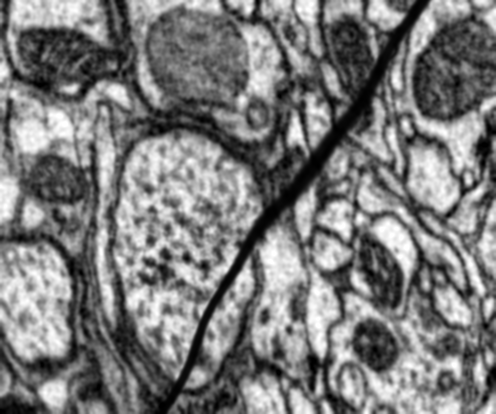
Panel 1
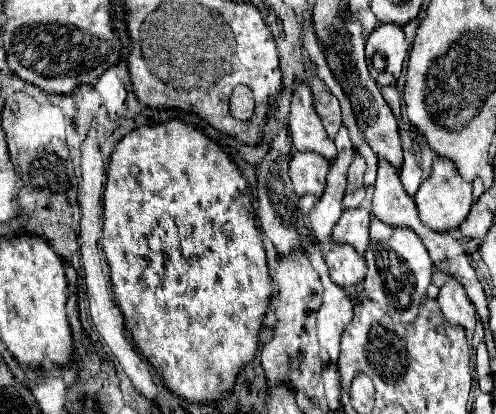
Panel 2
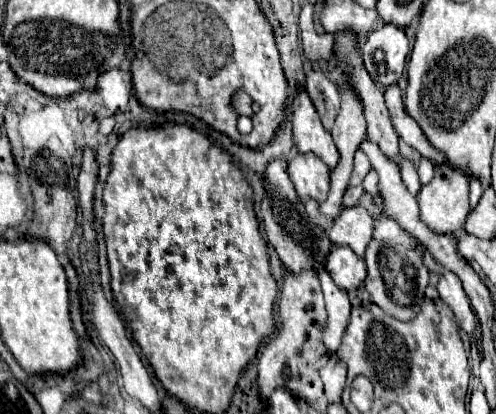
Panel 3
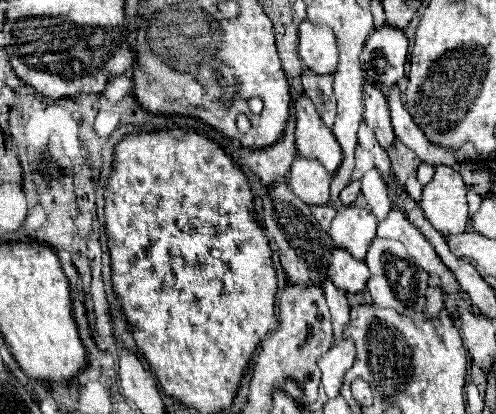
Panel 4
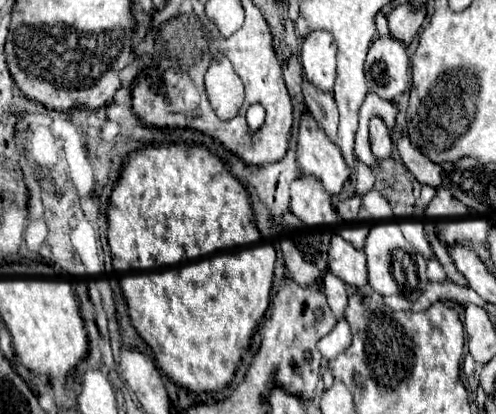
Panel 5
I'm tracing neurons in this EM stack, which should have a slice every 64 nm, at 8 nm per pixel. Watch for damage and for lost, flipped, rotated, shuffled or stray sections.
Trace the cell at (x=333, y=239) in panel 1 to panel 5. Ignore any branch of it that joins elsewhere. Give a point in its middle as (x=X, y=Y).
(x=346, y=263)

